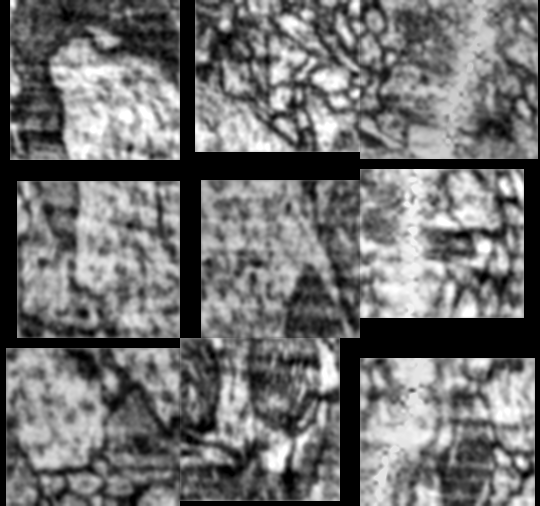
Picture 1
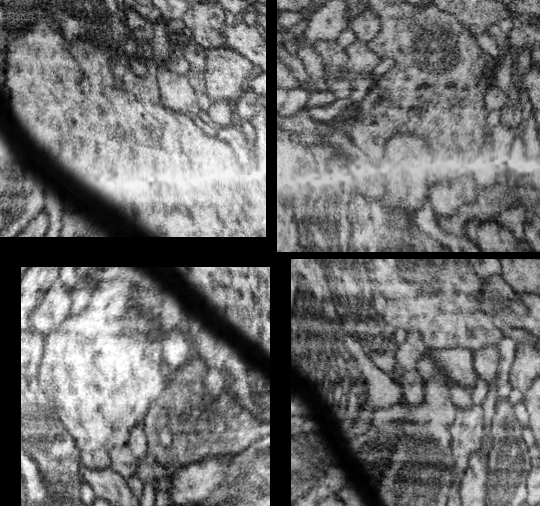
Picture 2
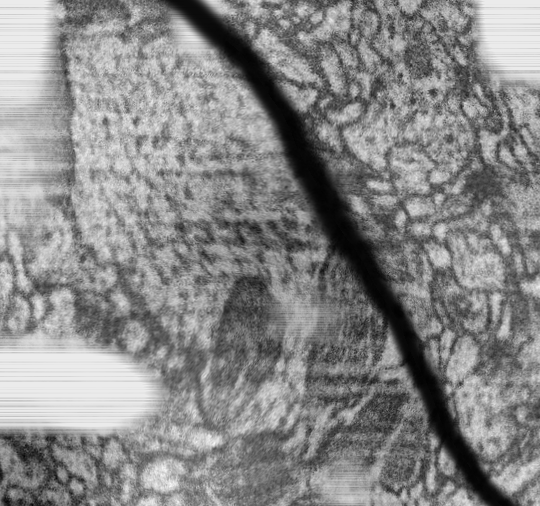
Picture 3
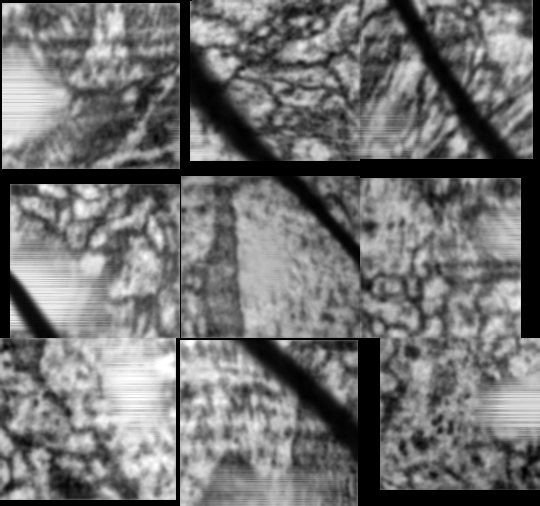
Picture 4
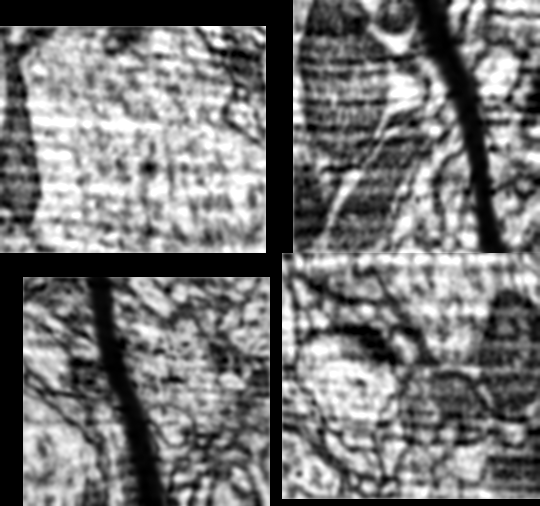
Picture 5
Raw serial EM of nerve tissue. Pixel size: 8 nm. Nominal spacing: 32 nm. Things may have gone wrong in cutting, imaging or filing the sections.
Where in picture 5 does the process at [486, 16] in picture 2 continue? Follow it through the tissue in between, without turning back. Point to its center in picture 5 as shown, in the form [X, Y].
[208, 318]

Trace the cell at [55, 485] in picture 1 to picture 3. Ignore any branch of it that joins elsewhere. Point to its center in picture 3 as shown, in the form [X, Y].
[68, 438]

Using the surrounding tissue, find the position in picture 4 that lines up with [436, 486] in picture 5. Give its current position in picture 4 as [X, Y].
[488, 320]

